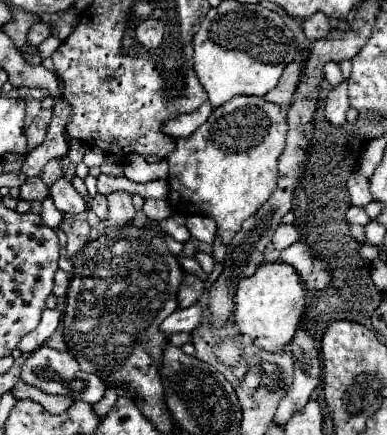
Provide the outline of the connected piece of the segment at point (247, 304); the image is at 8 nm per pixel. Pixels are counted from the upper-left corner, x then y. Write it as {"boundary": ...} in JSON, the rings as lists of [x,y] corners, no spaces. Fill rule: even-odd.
{"boundary":[[[283,262],[263,264],[255,270],[253,276],[241,280],[235,294],[235,314],[233,320],[239,326],[241,334],[249,336],[255,346],[277,352],[287,346],[301,322],[301,314],[305,308],[305,288],[299,280],[299,274],[293,266]]]}

